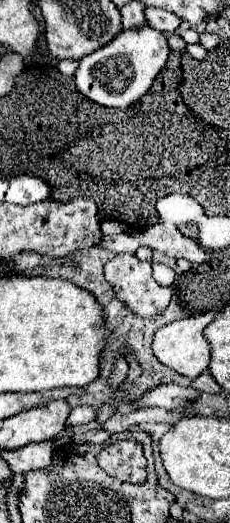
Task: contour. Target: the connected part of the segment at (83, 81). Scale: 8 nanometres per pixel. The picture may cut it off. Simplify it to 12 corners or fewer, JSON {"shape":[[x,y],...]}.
{"shape":[[151,26],[123,30],[85,56],[77,90],[127,110],[169,56]]}

